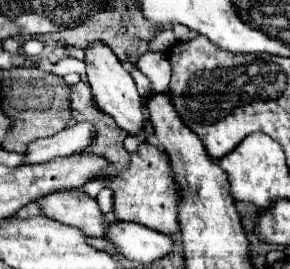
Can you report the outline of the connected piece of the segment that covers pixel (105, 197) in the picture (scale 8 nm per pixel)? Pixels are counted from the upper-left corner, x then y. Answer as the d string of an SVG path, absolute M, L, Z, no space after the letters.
M105 187L97 195L97 202L102 213L107 216L112 213L113 209L113 192L110 188Z

